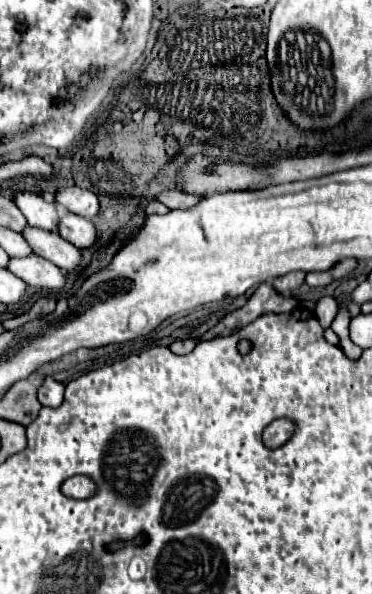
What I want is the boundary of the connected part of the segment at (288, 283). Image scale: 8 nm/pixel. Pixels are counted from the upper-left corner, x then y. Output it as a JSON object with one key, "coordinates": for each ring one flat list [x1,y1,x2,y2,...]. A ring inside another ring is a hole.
{"coordinates":[[293,272,293,274,285,274,285,276,281,276,281,278,275,278,273,288,275,288,279,294,291,294,291,292,295,292,303,282,305,282,305,274,303,274,303,272]]}

